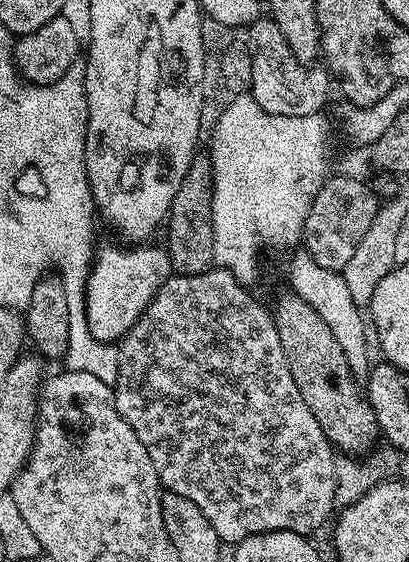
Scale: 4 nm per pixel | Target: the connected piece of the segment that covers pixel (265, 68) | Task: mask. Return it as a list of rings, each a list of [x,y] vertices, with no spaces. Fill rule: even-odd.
[[[271,17],[259,18],[251,24],[252,89],[250,94],[258,105],[270,114],[282,117],[302,117],[319,112],[328,99],[330,75],[323,66],[305,65],[292,54],[290,45]]]

